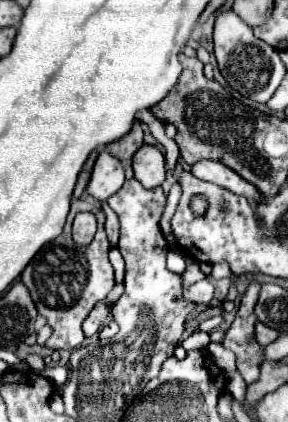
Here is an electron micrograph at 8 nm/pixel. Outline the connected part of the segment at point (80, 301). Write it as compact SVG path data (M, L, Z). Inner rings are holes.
M74 198L66 226L64 226L64 232L56 240L46 244L32 258L32 262L26 266L26 270L20 276L22 284L28 288L32 300L38 308L38 314L44 316L48 326L52 328L52 336L46 342L46 346L52 350L78 348L84 342L84 332L82 332L84 318L114 288L114 272L112 272L112 264L108 260L110 242L108 242L106 232L104 232L104 220L106 220L104 212L98 204L90 204L86 200ZM84 210L96 214L98 232L88 246L78 246L70 236L70 228L72 228L72 218Z

